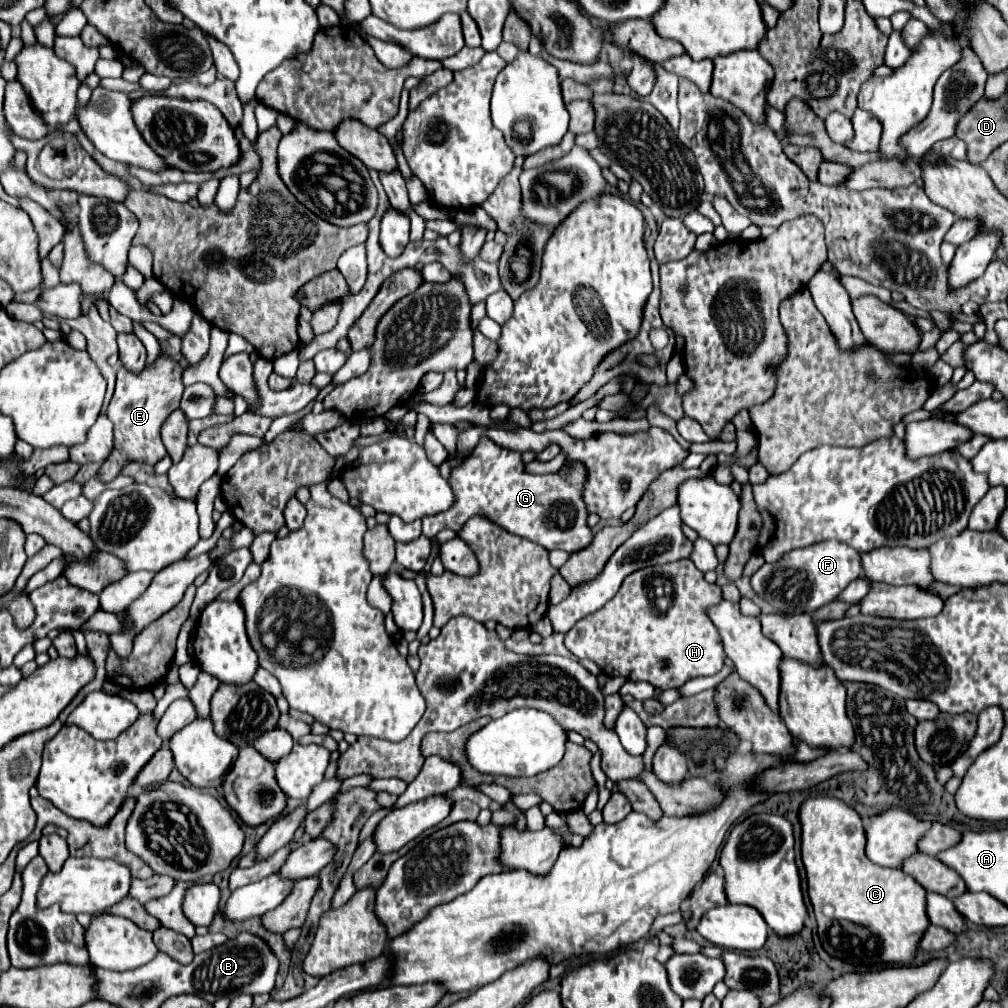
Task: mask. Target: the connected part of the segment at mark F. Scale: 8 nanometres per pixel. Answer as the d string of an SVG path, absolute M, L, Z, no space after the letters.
M820 542L808 548L788 552L776 564L764 564L752 576L752 588L758 596L772 602L782 614L812 614L830 604L856 578L862 576L860 552L840 542Z

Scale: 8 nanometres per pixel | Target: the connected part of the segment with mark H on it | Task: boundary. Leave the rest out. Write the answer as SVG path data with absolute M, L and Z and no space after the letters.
M678 560L664 566L644 568L628 576L622 582L618 594L600 612L594 612L580 620L566 634L566 648L582 658L594 660L608 678L622 676L626 680L644 680L660 690L680 688L684 682L696 676L714 676L722 670L726 652L716 632L714 624L704 614L704 608L718 604L722 600L722 590L718 584L708 584L704 574L694 566L692 560Z

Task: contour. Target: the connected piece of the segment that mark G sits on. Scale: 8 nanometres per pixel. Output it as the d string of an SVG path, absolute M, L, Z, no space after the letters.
M480 438L474 452L464 458L464 464L454 468L448 482L452 484L456 504L438 514L422 518L422 532L428 538L436 538L442 528L458 532L472 516L486 516L510 534L522 536L530 542L544 546L546 550L564 550L568 554L580 552L586 544L592 544L592 530L586 524L588 512L582 502L584 466L570 464L556 474L530 476L524 472L522 454L516 450L500 448L494 442Z

